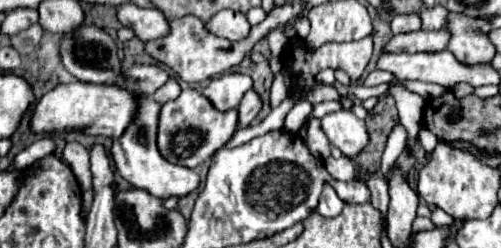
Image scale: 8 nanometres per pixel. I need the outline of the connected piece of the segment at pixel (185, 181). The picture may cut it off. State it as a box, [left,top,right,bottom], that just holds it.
[110,95,200,199]

